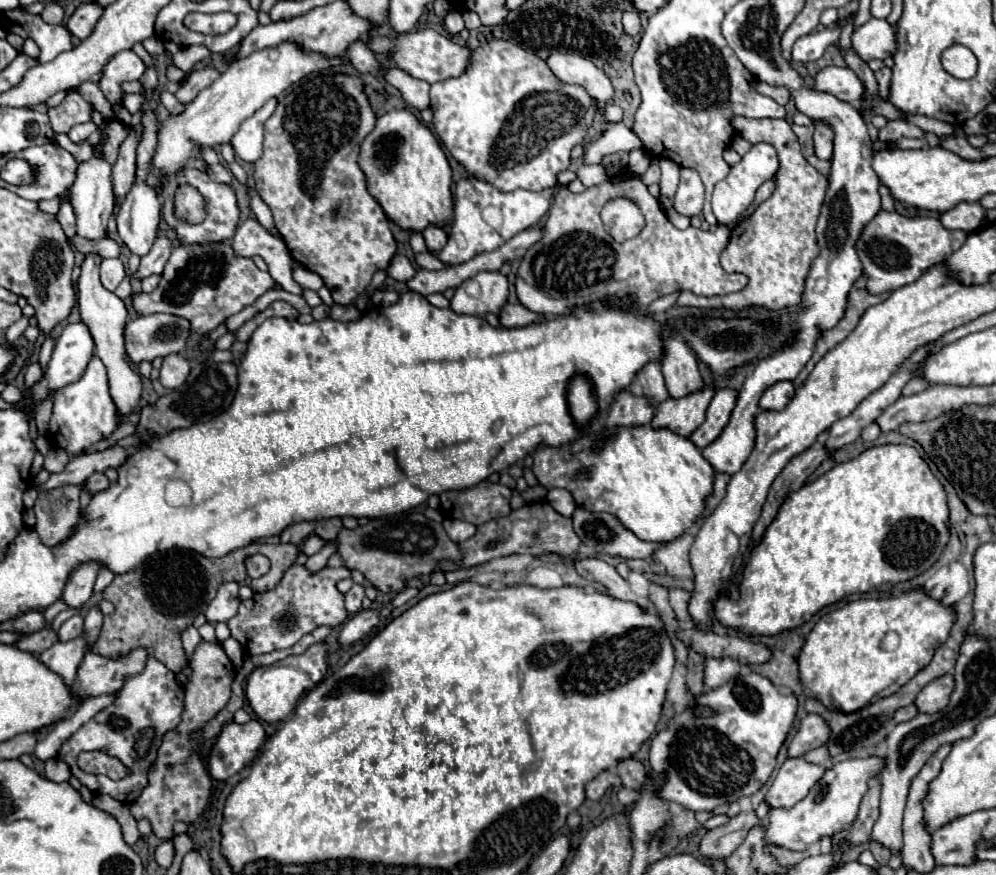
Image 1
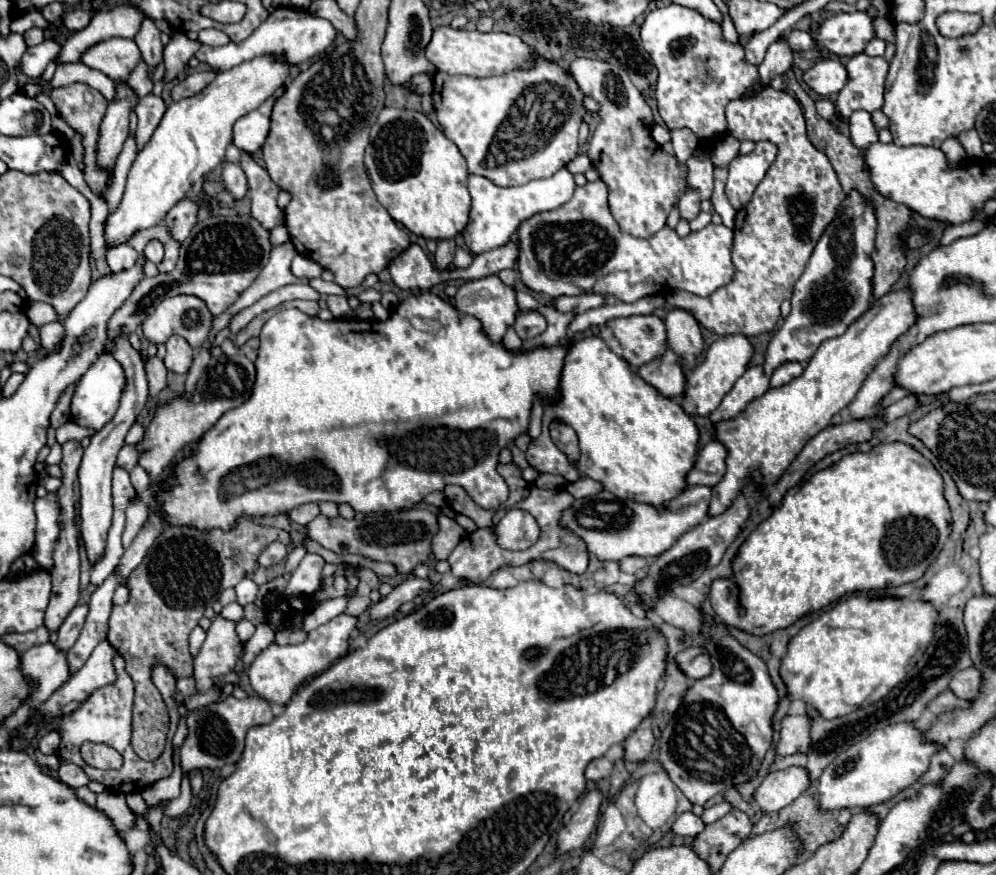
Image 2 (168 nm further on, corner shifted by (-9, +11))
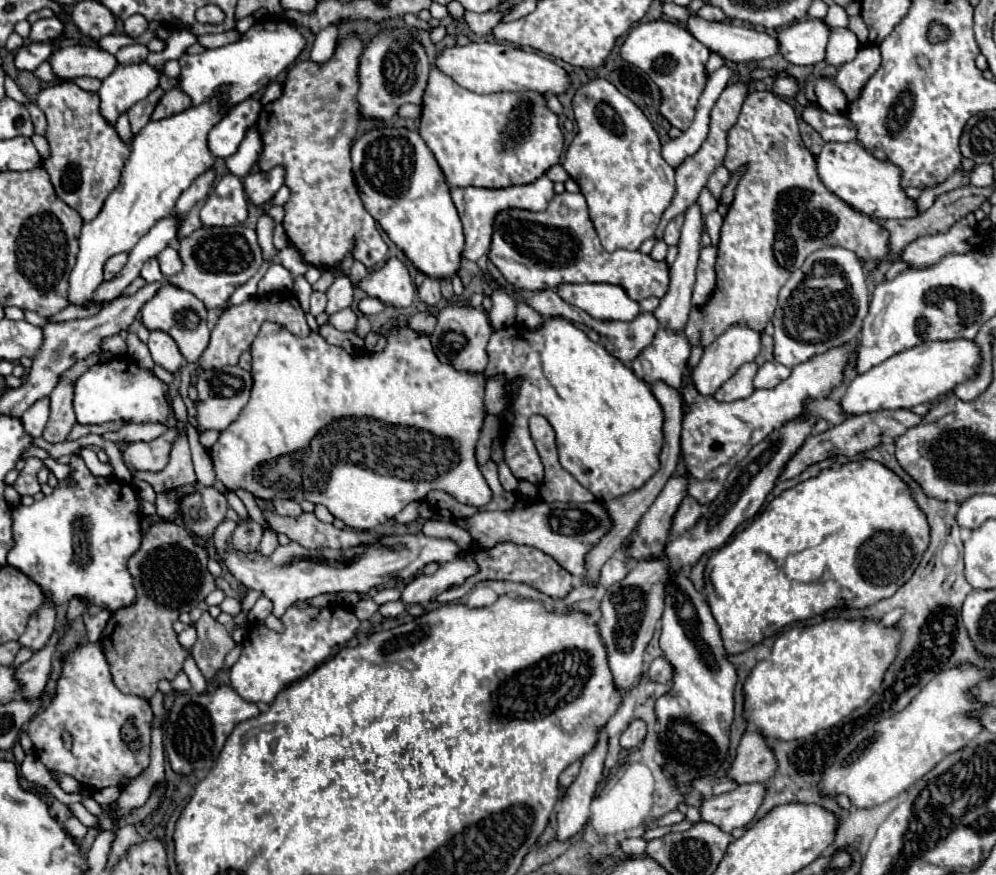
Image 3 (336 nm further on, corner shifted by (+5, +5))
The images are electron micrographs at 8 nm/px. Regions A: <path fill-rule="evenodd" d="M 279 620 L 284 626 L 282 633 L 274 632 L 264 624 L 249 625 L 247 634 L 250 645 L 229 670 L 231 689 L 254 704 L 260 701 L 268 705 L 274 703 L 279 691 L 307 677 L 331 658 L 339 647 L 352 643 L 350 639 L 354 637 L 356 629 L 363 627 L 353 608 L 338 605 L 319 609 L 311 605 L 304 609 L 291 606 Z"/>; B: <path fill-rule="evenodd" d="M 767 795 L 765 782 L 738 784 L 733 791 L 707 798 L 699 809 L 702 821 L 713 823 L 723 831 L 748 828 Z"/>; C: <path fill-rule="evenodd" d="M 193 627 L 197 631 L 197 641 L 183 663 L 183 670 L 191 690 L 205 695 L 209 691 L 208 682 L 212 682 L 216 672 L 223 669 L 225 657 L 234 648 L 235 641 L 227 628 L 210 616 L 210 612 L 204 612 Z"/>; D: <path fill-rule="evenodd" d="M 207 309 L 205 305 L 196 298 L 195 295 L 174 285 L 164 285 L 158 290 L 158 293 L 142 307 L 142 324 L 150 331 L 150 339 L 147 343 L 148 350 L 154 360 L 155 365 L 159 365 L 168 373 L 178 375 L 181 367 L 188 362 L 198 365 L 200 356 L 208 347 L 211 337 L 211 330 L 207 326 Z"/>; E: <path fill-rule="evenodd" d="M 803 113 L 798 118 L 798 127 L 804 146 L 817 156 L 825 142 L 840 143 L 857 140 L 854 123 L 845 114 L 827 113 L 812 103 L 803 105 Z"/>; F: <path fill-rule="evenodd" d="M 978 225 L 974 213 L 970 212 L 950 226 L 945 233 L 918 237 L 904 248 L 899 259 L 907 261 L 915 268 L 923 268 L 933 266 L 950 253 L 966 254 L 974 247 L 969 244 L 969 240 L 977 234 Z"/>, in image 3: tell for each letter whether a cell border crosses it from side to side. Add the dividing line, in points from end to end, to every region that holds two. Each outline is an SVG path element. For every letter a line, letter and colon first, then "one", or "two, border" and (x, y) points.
A: one
B: one
C: two, border (190, 653), (195, 665), (207, 682)
D: two, border (150, 332), (152, 330), (163, 330), (177, 345), (179, 352), (186, 362)
E: two, border (801, 119), (807, 122), (825, 141)
F: one

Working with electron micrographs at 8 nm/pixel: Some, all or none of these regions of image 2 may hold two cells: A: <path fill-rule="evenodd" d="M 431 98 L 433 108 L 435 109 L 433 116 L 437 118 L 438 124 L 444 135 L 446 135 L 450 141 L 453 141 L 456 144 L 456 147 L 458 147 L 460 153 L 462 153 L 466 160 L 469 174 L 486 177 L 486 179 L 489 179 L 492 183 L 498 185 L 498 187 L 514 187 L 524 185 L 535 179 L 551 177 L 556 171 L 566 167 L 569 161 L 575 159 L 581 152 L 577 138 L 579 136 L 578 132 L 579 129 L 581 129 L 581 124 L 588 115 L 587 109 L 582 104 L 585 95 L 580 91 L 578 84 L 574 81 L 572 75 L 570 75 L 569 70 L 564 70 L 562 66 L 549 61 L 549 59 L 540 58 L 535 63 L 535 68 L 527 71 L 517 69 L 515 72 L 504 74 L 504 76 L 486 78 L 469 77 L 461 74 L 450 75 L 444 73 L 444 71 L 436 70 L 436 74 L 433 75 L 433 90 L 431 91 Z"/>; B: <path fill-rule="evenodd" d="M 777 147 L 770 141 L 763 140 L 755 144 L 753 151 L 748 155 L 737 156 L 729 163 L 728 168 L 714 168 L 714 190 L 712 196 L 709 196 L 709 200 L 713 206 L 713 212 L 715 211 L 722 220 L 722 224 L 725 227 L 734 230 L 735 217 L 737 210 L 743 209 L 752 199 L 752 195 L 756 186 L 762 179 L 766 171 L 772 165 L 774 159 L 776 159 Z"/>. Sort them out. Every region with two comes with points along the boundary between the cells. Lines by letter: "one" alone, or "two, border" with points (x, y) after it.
A: one
B: two, border (727, 168), (724, 192), (727, 200), (737, 209)

